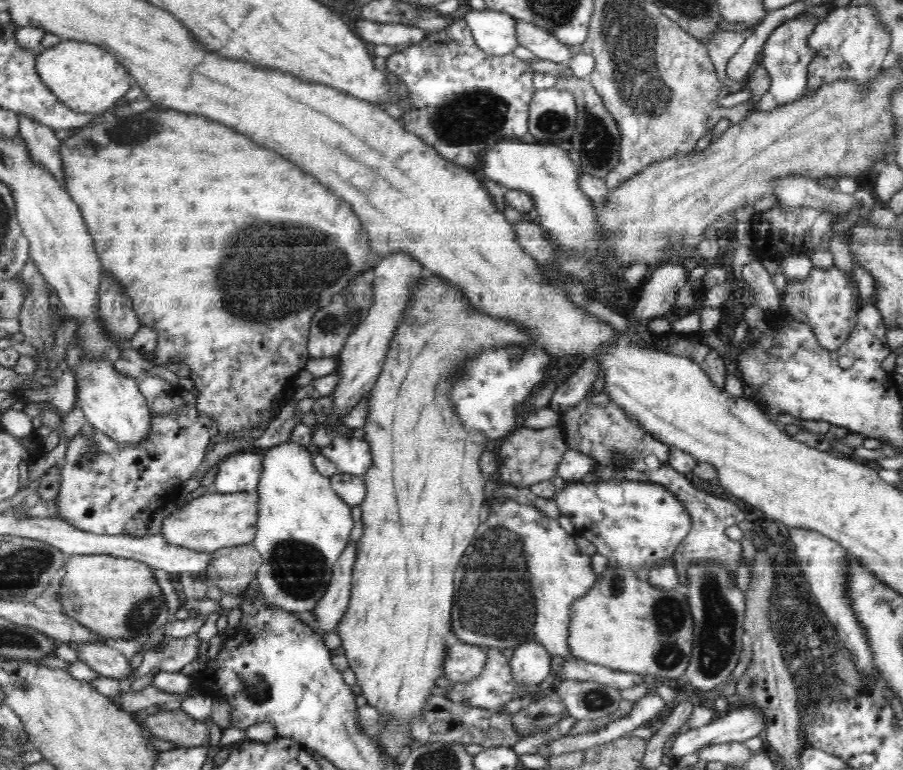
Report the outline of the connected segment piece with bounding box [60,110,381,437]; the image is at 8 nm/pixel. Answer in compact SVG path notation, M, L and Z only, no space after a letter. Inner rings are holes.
M146 110L146 112L143 112L143 113L140 113L140 114L135 114L135 115L130 115L130 118L118 118L118 116L116 116L116 115L114 115L114 118L112 118L112 116L110 116L110 117L109 117L109 118L108 118L108 119L107 119L107 120L106 120L106 121L104 121L104 122L101 122L101 123L97 123L97 124L95 124L95 125L93 125L93 126L89 126L89 127L84 127L84 129L83 129L83 130L80 130L80 132L78 132L78 129L79 129L79 128L77 128L77 129L76 129L76 131L77 131L77 133L78 133L78 134L76 134L76 135L73 135L73 136L72 136L72 137L71 137L71 138L68 138L68 140L64 140L64 141L62 141L62 142L61 142L61 143L60 143L60 155L61 155L61 156L62 156L62 163L63 163L63 170L64 170L64 173L66 173L66 176L64 176L64 181L66 181L66 182L65 182L65 188L66 188L66 189L67 189L67 192L68 192L68 193L69 193L69 196L70 196L70 197L71 197L71 198L72 198L72 199L73 199L73 200L74 200L74 201L75 201L75 202L76 202L76 205L77 205L77 206L80 206L80 208L79 208L79 210L80 210L80 211L81 211L81 214L82 214L82 217L83 217L83 219L84 219L84 222L85 222L85 225L86 225L86 226L87 226L87 232L89 232L89 233L90 233L90 236L91 236L91 240L92 240L92 241L93 241L93 245L94 245L94 248L95 248L95 254L96 254L96 255L97 255L97 257L98 257L98 258L99 258L99 262L100 262L100 266L102 266L102 274L106 274L106 275L110 275L110 278L114 278L114 282L118 282L118 285L119 285L119 286L121 286L121 288L122 288L122 289L123 289L123 290L124 290L124 291L125 291L125 293L126 293L126 294L127 294L127 296L128 296L128 297L130 297L130 298L131 298L131 305L132 305L132 306L133 306L133 309L134 309L134 310L135 310L135 314L136 314L136 315L137 315L137 319L138 319L138 320L139 320L139 323L140 323L140 326L142 326L142 325L144 325L144 326L148 326L148 327L152 327L152 329L154 329L154 330L155 330L155 331L156 331L156 332L157 332L157 333L158 333L158 342L157 342L157 347L156 347L156 348L155 348L155 350L154 350L154 352L153 352L153 353L154 353L154 357L155 357L155 359L154 359L154 360L153 360L153 361L149 361L149 359L146 359L146 358L145 358L145 357L144 357L144 356L142 356L142 354L141 354L141 353L140 353L140 352L139 352L139 351L138 351L138 350L137 350L137 348L136 348L136 347L135 347L135 346L131 346L131 347L130 347L130 348L126 348L126 350L122 350L122 352L120 352L120 353L119 353L119 354L118 354L118 355L117 355L117 357L116 357L116 359L115 359L115 361L114 361L114 369L116 369L116 372L118 372L118 373L120 373L120 374L122 374L122 375L130 375L130 376L132 376L132 377L134 377L134 378L136 378L136 377L139 377L139 378L142 378L142 377L143 377L143 376L144 376L144 375L145 375L145 374L146 374L146 372L147 372L147 371L148 371L148 370L150 370L150 368L152 368L152 367L153 367L153 366L156 366L156 365L164 365L164 366L166 366L166 365L167 365L167 364L172 364L172 362L184 362L184 364L186 364L186 366L189 366L189 367L190 367L190 376L189 376L189 378L191 378L191 379L192 379L192 380L193 380L193 382L194 382L194 383L195 383L195 387L196 387L196 388L197 388L197 389L198 389L198 390L199 390L199 394L198 394L198 396L197 396L197 403L196 403L196 406L197 406L197 407L198 407L198 408L199 408L199 411L202 411L202 414L203 414L203 415L206 415L206 416L209 416L209 418L211 418L211 419L214 419L214 420L215 420L215 421L216 421L216 422L217 422L217 424L218 424L218 430L221 430L221 435L222 435L222 436L228 436L228 435L229 435L229 436L232 436L232 437L236 437L236 436L241 436L241 435L246 435L246 434L249 434L249 433L251 433L251 434L258 434L258 433L260 433L260 432L262 432L262 431L264 431L264 430L266 430L266 429L267 429L267 428L268 428L268 425L269 425L269 422L270 422L270 421L272 421L272 420L273 420L273 419L274 419L274 418L271 418L271 410L272 410L272 406L274 406L274 405L273 405L273 404L274 404L274 403L275 403L275 402L276 402L276 400L277 400L277 398L278 398L278 394L280 394L280 393L281 393L281 392L282 392L282 390L284 390L284 389L288 389L288 388L291 388L291 387L293 387L293 385L292 385L292 378L293 378L293 377L294 377L294 376L295 376L295 374L296 374L296 373L297 373L297 372L300 372L300 370L302 370L302 369L304 369L304 368L305 368L305 366L306 366L306 364L307 364L307 362L308 362L308 361L309 361L309 360L310 360L310 359L311 359L311 358L312 358L312 356L311 356L311 354L310 354L310 353L309 353L309 350L308 350L308 349L307 349L307 346L308 346L308 343L309 343L309 330L310 330L310 325L311 325L311 320L312 320L312 319L313 319L313 316L314 316L314 313L315 313L315 312L318 312L318 310L320 310L320 309L321 309L321 308L324 308L324 307L327 307L327 306L328 306L328 305L329 305L329 304L330 304L330 301L331 301L331 300L332 300L332 297L333 297L333 296L334 296L334 295L335 295L335 294L338 294L338 293L340 293L340 292L342 292L342 291L344 291L344 290L345 290L345 288L346 288L346 287L347 287L347 286L348 286L348 285L349 285L349 282L350 282L350 281L352 281L352 280L354 280L354 278L358 278L358 276L362 276L362 274L365 274L365 275L369 275L369 273L372 273L372 272L373 272L373 270L374 270L374 268L376 268L376 265L377 265L377 264L378 264L378 263L379 263L379 260L380 260L380 259L381 259L381 258L379 258L379 257L378 257L378 256L377 256L377 254L375 254L375 253L374 253L374 252L373 252L373 250L371 250L371 246L370 246L370 245L369 245L369 239L368 239L368 238L367 238L367 234L366 234L366 231L365 231L365 230L364 230L364 229L363 229L363 228L362 228L362 225L361 225L361 222L360 222L360 221L359 221L359 216L356 216L356 213L354 213L354 211L352 211L352 207L350 207L350 206L349 206L349 205L347 205L347 203L346 203L346 202L345 202L345 201L343 201L343 200L342 200L342 199L340 199L340 198L339 198L339 197L338 197L338 196L334 196L334 194L333 194L333 193L332 193L332 192L331 192L331 190L330 190L330 189L329 189L329 188L328 188L328 187L327 187L327 186L326 186L326 185L323 185L323 184L322 184L322 183L321 183L321 182L318 182L318 181L317 181L317 180L316 180L316 178L315 178L315 177L313 177L313 176L312 176L312 175L310 175L310 174L308 174L308 173L306 173L306 172L304 172L304 171L302 171L302 170L301 170L301 169L300 169L300 170L298 170L298 168L296 168L296 166L294 166L294 164L293 164L293 163L292 163L292 162L290 162L290 161L288 161L288 160L287 160L287 159L286 159L286 158L283 158L283 157L282 157L282 156L280 156L280 154L279 154L279 153L276 153L276 152L275 152L275 151L272 151L272 150L270 150L270 149L268 149L268 148L265 148L265 147L262 147L262 146L259 146L259 145L258 145L258 144L256 144L256 143L254 143L254 142L252 142L252 140L248 140L248 138L246 138L246 136L244 136L244 134L241 134L241 133L240 133L240 132L236 132L236 130L232 130L232 128L228 128L228 126L224 126L224 124L220 124L220 122L214 122L214 120L210 120L210 122L208 122L208 118L204 118L204 116L192 116L192 114L182 114L182 112L176 112L176 110ZM140 122L146 122L146 128L144 128L144 130L142 130L142 132L134 132L134 130L132 130L132 126L134 126L134 124L136 124L136 126L138 126L138 124L140 124Z

